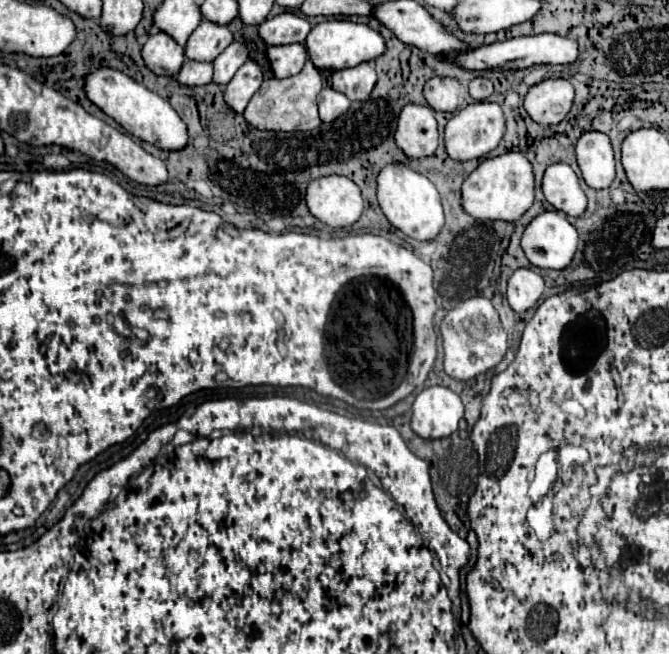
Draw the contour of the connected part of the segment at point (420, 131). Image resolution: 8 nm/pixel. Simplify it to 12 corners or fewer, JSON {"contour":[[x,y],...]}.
{"contour":[[401,109],[395,141],[407,157],[437,149],[435,111]]}

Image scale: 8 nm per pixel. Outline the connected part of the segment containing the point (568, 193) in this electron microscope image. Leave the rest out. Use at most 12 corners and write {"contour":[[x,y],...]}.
{"contour":[[567,163],[547,167],[545,199],[571,217],[587,209],[579,177]]}

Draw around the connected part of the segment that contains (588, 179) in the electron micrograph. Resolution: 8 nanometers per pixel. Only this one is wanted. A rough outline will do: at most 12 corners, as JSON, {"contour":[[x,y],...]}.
{"contour":[[605,133],[579,137],[575,151],[585,183],[607,189],[615,155]]}

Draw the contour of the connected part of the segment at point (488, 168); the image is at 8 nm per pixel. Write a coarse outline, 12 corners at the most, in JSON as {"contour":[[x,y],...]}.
{"contour":[[525,153],[485,159],[463,181],[475,219],[517,221],[535,201]]}

